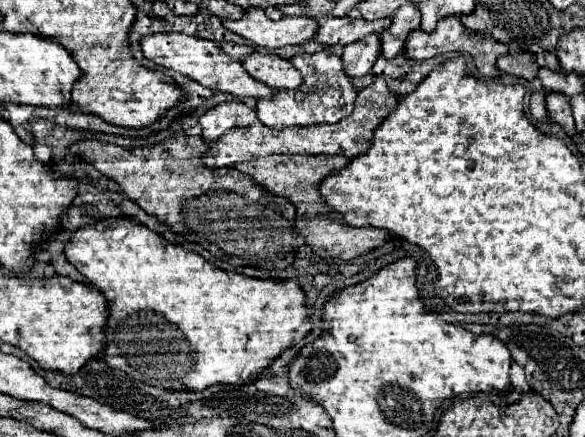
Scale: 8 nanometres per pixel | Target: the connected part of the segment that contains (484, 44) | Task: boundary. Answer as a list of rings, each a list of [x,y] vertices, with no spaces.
[[[449,16],[449,18],[441,18],[437,22],[437,28],[433,32],[423,32],[423,30],[413,30],[409,36],[407,36],[407,44],[405,44],[405,56],[409,58],[415,58],[415,60],[425,60],[425,58],[433,58],[433,56],[439,56],[439,54],[445,54],[445,52],[467,52],[475,58],[479,70],[489,76],[489,78],[497,78],[501,72],[497,68],[497,58],[507,54],[507,46],[499,44],[497,40],[491,40],[489,36],[485,34],[479,34],[479,32],[471,32],[467,30],[459,18],[455,16]]]

